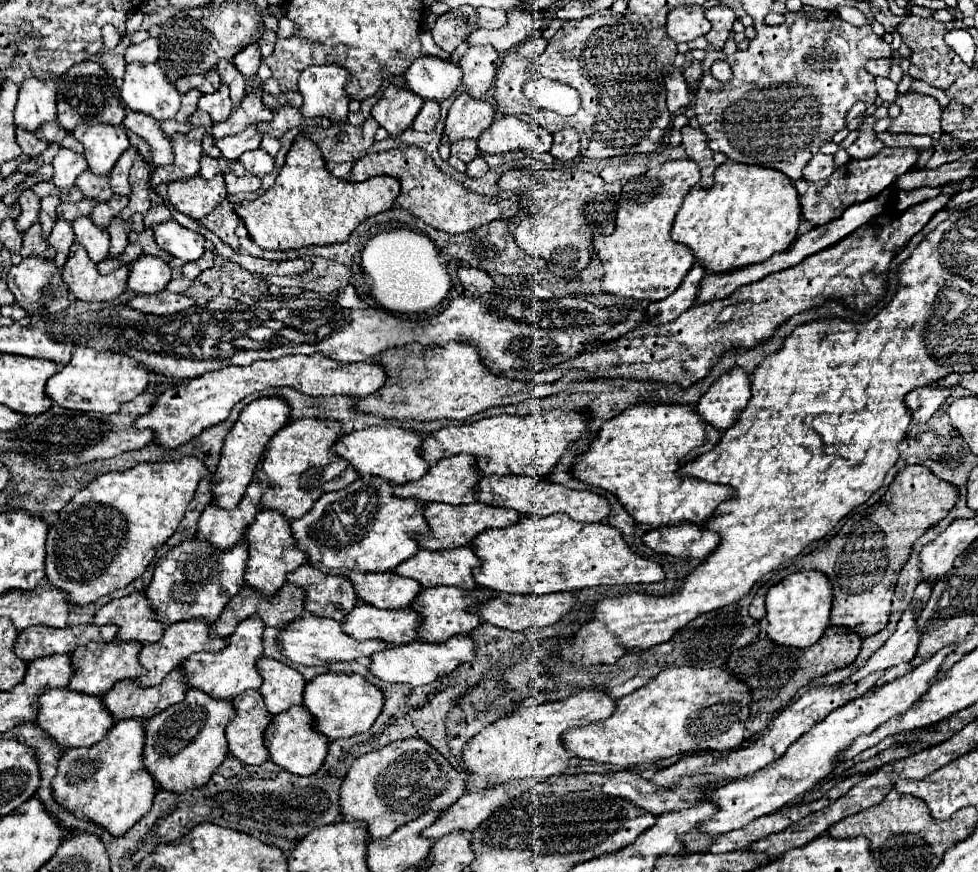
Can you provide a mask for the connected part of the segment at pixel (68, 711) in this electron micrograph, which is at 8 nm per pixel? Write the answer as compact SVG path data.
M54 688L46 690L40 696L38 702L38 716L34 722L38 728L44 730L44 734L54 740L60 748L78 748L78 746L94 746L100 742L106 732L114 726L114 718L104 708L102 700L98 696L72 692L66 688Z

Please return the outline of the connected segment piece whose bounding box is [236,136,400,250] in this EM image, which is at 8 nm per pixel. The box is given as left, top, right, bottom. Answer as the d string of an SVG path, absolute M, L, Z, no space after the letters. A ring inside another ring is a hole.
M298 136L286 154L286 162L276 184L260 198L236 204L236 214L260 248L294 250L312 244L326 246L346 242L354 228L358 228L366 218L390 210L398 194L400 184L390 176L376 176L360 184L334 178L326 170L318 146L310 138Z

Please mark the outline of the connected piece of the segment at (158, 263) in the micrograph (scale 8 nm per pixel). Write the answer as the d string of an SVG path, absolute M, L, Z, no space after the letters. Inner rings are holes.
M144 254L136 262L132 262L128 288L136 294L154 294L164 290L170 278L172 278L172 272L166 262Z

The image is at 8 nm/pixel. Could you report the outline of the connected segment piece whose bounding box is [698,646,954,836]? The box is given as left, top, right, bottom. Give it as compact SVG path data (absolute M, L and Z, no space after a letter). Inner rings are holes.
M954 646L942 648L930 660L926 660L922 666L910 670L906 676L896 678L894 682L888 682L886 686L874 690L872 694L860 696L860 698L848 702L846 706L830 712L830 716L826 716L822 722L818 722L814 728L810 728L810 732L806 732L806 736L802 736L802 740L798 740L798 744L792 744L786 750L786 756L782 756L782 760L778 760L778 764L770 764L770 768L762 768L762 772L756 772L754 776L730 780L722 786L714 786L712 790L708 790L706 800L716 804L718 812L714 816L708 816L706 820L702 820L702 824L698 824L700 832L704 832L708 836L720 836L720 834L732 832L736 828L744 828L748 822L752 822L760 816L768 816L770 812L776 812L778 808L782 808L786 804L792 804L800 794L812 790L822 778L826 778L830 774L830 770L836 764L836 756L842 750L846 750L858 736L872 734L872 730L876 726L880 726L882 722L886 722L888 718L906 712L932 686L932 682L938 676L938 668L940 668L942 660L952 650L954 650Z

